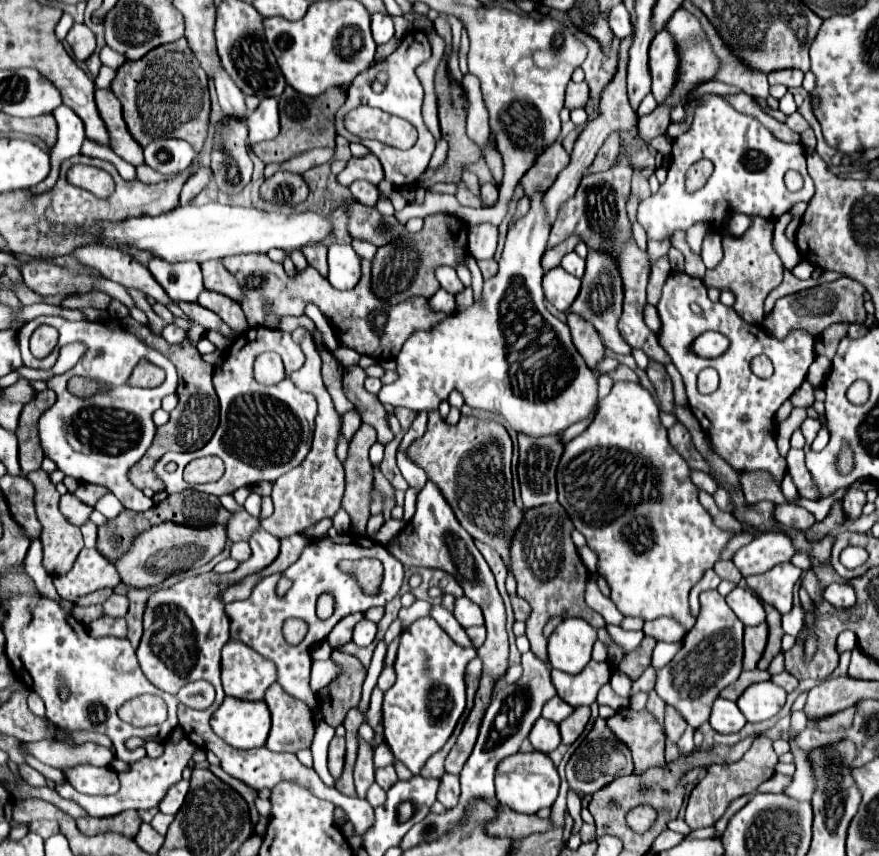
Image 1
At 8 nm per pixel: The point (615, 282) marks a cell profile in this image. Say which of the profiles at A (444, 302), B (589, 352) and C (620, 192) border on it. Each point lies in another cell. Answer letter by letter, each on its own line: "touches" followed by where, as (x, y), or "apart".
A: apart
B: touches (592, 326)
C: touches (623, 292)

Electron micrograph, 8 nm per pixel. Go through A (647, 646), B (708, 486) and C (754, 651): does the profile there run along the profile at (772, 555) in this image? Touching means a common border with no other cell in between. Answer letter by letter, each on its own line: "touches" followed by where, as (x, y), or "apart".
A: apart
B: apart
C: apart

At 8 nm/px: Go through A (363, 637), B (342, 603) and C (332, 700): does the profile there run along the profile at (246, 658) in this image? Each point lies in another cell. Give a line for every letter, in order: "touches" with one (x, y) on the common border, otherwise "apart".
A: apart
B: touches (258, 653)
C: apart

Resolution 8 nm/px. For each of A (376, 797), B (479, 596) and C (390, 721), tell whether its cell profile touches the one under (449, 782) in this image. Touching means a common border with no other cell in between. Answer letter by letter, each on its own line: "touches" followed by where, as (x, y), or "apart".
A: apart
B: touches (452, 773)
C: apart

